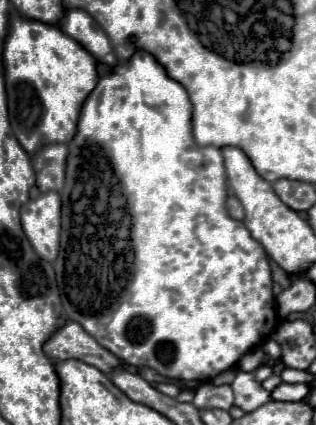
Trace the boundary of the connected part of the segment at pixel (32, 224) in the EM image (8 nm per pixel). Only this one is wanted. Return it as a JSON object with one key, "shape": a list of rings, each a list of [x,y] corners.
{"shape":[[[56,191],[42,193],[40,197],[28,201],[20,209],[22,227],[32,243],[34,251],[44,261],[54,261],[58,257],[61,232],[61,201]]]}

